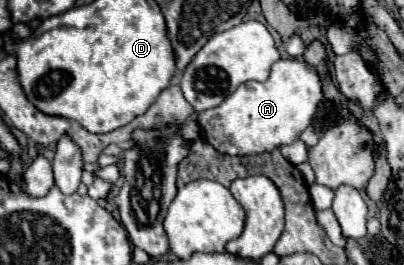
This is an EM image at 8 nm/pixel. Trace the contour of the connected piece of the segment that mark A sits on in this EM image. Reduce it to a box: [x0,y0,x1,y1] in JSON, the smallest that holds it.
[198,59,322,155]

